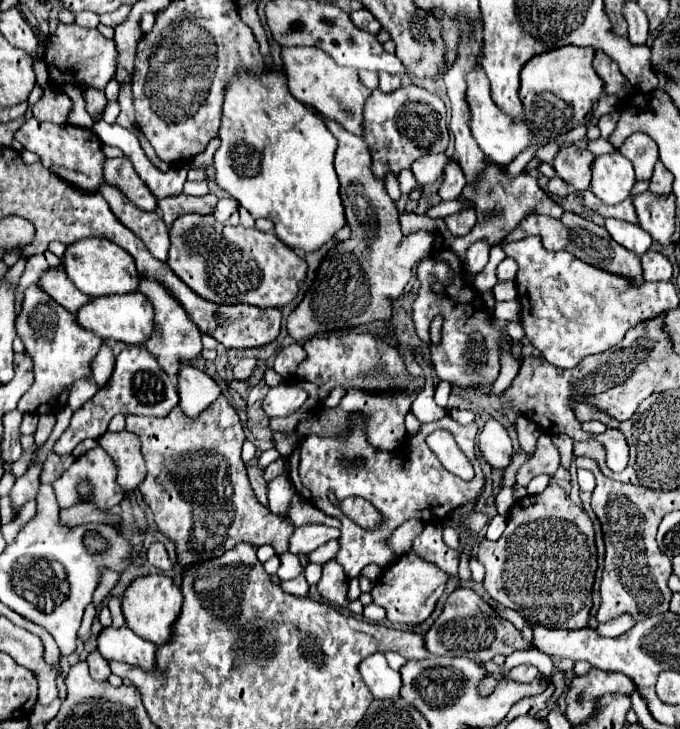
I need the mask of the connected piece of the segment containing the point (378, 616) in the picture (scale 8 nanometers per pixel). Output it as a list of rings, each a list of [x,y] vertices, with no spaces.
[[[370,603],[370,605],[364,609],[364,617],[366,617],[368,621],[372,621],[372,623],[382,623],[382,621],[386,621],[386,611],[384,611],[382,607]]]

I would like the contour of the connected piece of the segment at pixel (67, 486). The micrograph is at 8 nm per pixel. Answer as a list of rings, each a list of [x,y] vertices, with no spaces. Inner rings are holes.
[[[102,447],[90,449],[88,453],[80,455],[70,465],[70,469],[64,471],[64,475],[60,479],[54,481],[58,505],[72,507],[72,505],[80,503],[80,497],[76,493],[76,485],[82,479],[88,479],[94,487],[90,503],[96,503],[102,509],[112,509],[114,505],[118,505],[126,497],[124,489],[118,483],[114,483],[116,473],[118,471],[116,471],[112,457]]]

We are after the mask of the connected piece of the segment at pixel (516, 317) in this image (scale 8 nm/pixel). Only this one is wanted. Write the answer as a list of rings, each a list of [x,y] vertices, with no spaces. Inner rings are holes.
[[[518,299],[496,303],[494,317],[500,319],[500,321],[520,321],[520,303],[518,303]]]

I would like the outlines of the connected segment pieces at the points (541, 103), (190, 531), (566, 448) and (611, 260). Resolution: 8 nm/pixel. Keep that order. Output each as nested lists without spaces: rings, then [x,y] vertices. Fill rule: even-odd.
[[[566,45],[532,57],[520,73],[520,101],[524,105],[524,121],[538,139],[552,141],[560,133],[568,133],[584,121],[592,105],[604,91],[604,81],[594,71],[594,49]],[[548,95],[548,97],[546,97]]]
[[[224,395],[198,417],[188,417],[180,409],[172,409],[166,417],[128,415],[126,429],[142,441],[148,473],[140,483],[140,493],[152,509],[158,529],[176,545],[178,561],[172,579],[178,585],[182,583],[184,569],[204,559],[220,557],[242,541],[272,545],[278,555],[288,551],[294,525],[290,519],[274,515],[258,503],[240,457],[244,429]]]
[[[552,435],[552,441],[554,441],[554,445],[558,447],[558,451],[560,451],[560,463],[562,463],[562,467],[570,467],[570,461],[572,461],[572,445],[574,445],[574,439],[570,439],[568,435]]]
[[[564,213],[562,217],[554,219],[554,217],[548,217],[548,215],[530,215],[526,217],[511,233],[509,233],[502,241],[512,242],[530,235],[538,235],[542,239],[542,245],[548,249],[548,251],[562,251],[566,249],[568,253],[576,255],[578,259],[594,265],[594,267],[600,267],[604,271],[610,271],[610,273],[616,273],[616,275],[624,275],[624,277],[630,277],[632,281],[640,283],[642,281],[642,269],[640,269],[640,257],[634,255],[632,251],[624,249],[622,245],[618,245],[616,241],[612,241],[610,233],[592,223],[592,221],[586,221],[574,213]]]

